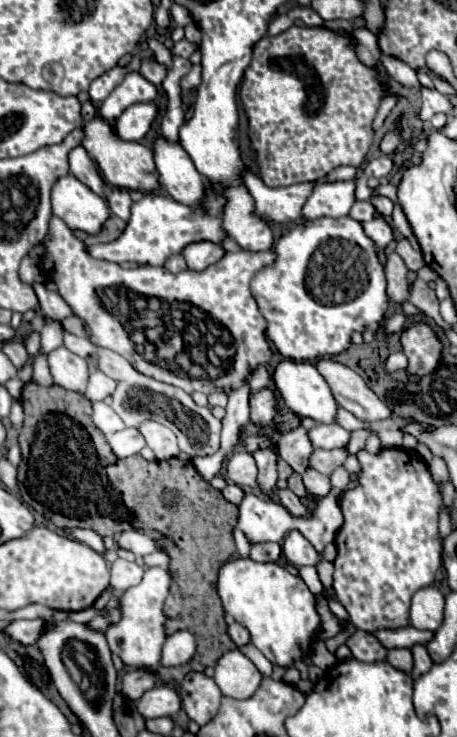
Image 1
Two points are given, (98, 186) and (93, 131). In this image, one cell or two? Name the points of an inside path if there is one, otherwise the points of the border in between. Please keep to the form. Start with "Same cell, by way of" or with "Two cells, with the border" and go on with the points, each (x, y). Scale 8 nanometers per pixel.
Two cells, with the border (81, 145), (82, 148), (86, 149), (88, 156), (95, 162), (95, 165), (97, 165), (97, 169), (101, 172), (102, 178), (108, 187)

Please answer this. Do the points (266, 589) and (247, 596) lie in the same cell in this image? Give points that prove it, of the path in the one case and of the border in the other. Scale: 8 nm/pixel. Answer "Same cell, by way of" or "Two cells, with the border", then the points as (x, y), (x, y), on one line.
Same cell, by way of (256, 584)

